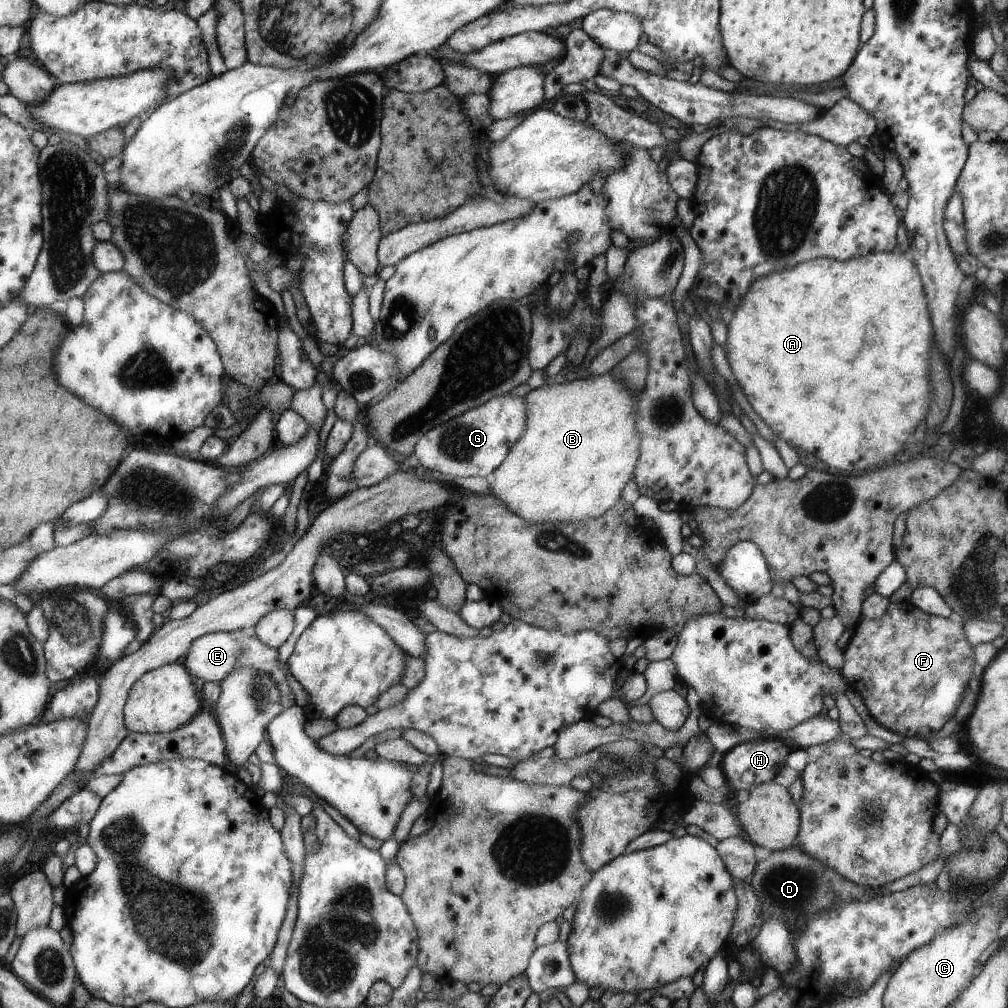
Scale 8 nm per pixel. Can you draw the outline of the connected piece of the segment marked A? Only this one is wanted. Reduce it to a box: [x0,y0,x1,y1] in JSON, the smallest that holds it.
[726,249,932,474]

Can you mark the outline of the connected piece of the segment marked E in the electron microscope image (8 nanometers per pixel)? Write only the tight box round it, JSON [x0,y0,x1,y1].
[184,629,295,708]

